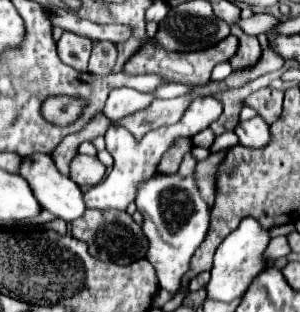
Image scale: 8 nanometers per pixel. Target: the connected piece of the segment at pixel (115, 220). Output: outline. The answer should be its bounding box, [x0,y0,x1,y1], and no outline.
[72,210,148,264]

